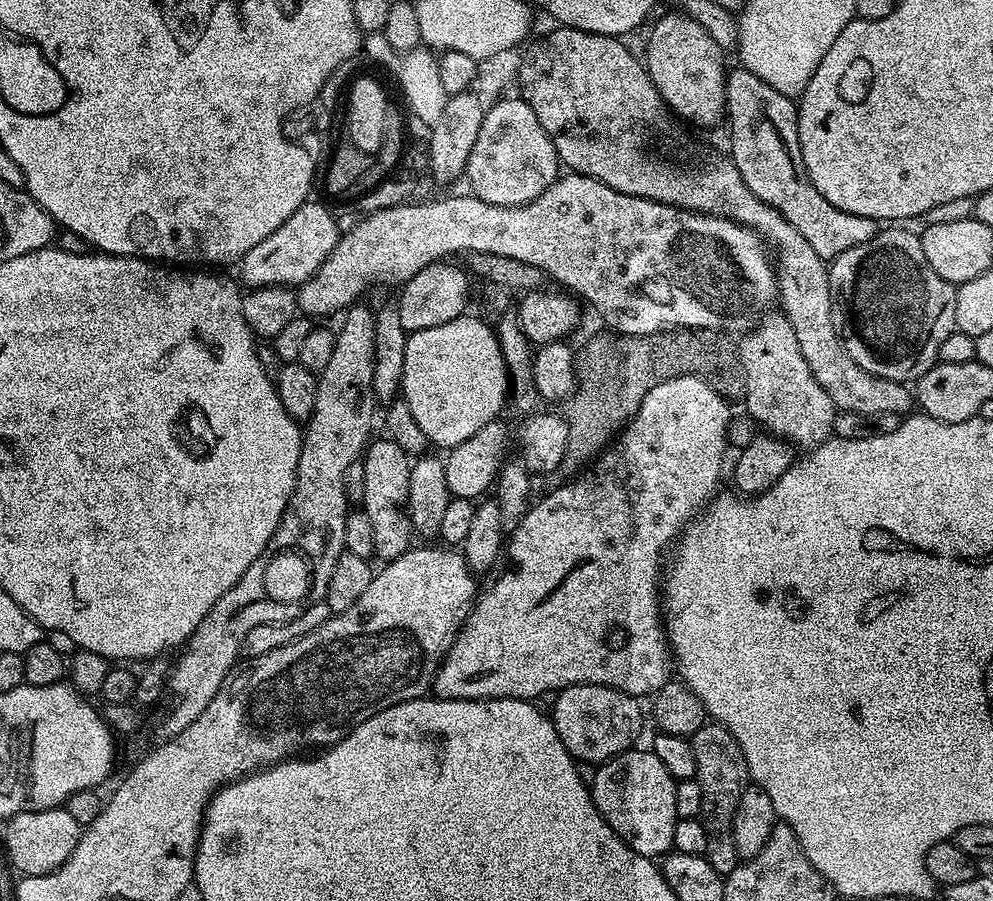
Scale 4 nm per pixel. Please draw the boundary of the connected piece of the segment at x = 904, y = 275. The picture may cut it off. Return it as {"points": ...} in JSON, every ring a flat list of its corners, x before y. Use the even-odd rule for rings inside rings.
{"points":[[904,226,885,228,888,228,885,232,884,229,877,231,870,242,862,242,862,246,854,246,838,254,828,264,832,321,846,354,850,354,862,370,872,376,915,382,937,363,942,342,946,342,946,338,956,331,954,298,957,285,934,274,930,262,926,262,926,253,915,231,907,232]]}

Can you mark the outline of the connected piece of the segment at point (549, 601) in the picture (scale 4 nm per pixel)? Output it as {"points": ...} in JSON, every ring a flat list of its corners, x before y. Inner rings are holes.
{"points":[[675,376,650,390,642,398,636,416,627,428,613,439,571,482,561,483,549,496,533,503,518,522,506,544,506,560,512,563,496,580,488,593,481,595,471,605,468,616,459,625,458,631,436,676,432,679,431,691,438,700,526,700,535,701,535,696,544,696,548,691,569,688,575,684,601,684,617,688,628,696,651,697,667,684,674,672,674,657,668,647,668,637,661,620,662,616,662,568,660,551,671,549,674,541,684,530,684,525,697,515,717,495,720,484,720,467,724,464,724,435,732,416,728,413,729,401,719,396,705,380,697,376]]}

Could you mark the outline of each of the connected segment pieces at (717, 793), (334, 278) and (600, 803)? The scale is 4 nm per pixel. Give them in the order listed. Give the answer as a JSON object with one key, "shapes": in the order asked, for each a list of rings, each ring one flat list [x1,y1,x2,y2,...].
{"shapes":[[[706,722,690,739,696,763,696,781,698,786,702,786,702,810,698,819,702,822,702,830,706,830,703,856,708,859,710,866,714,866,714,870,718,870,720,876,726,877,738,863,734,846,734,814,742,794,750,787,746,754,742,754,738,738,715,722]],[[575,174,561,175,538,198,534,198,528,204,518,206,494,206,478,199,477,196,465,194,465,196,444,196,441,200,432,200,429,204,412,204,405,202,377,212,369,212,352,229,345,231,334,250,322,262,322,266,305,283,299,285,296,292,296,303,299,311,305,317,332,316,343,313,361,299,360,296,371,284,388,284,393,280,396,286,403,285,416,272,420,272,428,264,452,258,455,252,467,254,472,251,485,252,486,254,498,254,504,258,514,258,518,262,529,263,544,271,549,281,557,280,561,289,575,294,581,301,589,300,596,307,596,312,605,320,611,331,620,333,621,336,641,336,642,334,654,334,665,330,715,330,725,334,747,333,756,327,761,316,769,311,778,300,778,272,773,261,764,257,760,249,761,237,757,236,751,228,742,224,736,224,732,220,725,220,723,216,704,216,701,212,687,212,684,208,674,208,670,204,659,204,653,200,643,200,640,196,627,196,621,192,615,192,610,186,598,182,593,176,578,176]],[[629,750,603,761,590,786,592,801,602,818,638,854,660,858,673,851,677,814,674,810,676,779,651,750]]]}

